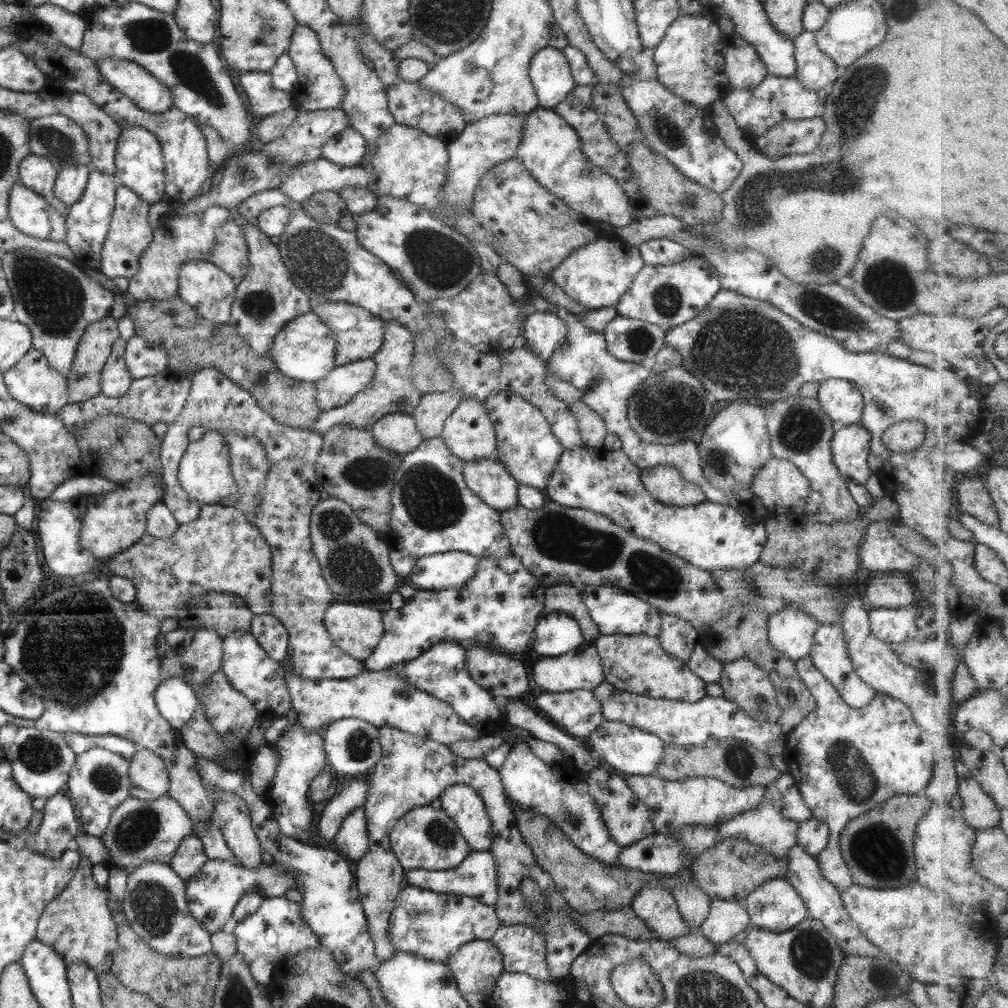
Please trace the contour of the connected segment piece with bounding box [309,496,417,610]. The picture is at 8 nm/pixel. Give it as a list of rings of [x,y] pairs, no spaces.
[[[330,496],[320,499],[311,508],[309,529],[322,577],[334,593],[336,603],[370,606],[380,610],[392,592],[399,592],[406,604],[414,598],[417,589],[401,583],[401,577],[396,575],[390,562],[389,548],[382,534],[362,522],[348,503]]]

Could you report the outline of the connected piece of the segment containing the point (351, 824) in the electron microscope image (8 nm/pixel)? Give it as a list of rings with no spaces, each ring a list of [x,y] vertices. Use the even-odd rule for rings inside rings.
[[[364,807],[355,809],[340,824],[340,830],[334,837],[334,847],[342,856],[358,861],[368,850],[370,836]]]

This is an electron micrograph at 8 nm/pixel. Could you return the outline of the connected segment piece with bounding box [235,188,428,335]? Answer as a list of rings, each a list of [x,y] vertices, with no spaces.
[[[279,188],[263,190],[236,208],[241,223],[255,223],[255,216],[264,208],[286,205],[293,212],[282,233],[279,253],[298,289],[302,289],[313,303],[347,303],[364,308],[379,317],[383,323],[399,323],[413,335],[428,331],[424,318],[424,304],[416,302],[414,294],[394,275],[391,267],[359,244],[355,233],[318,223],[308,216],[300,203],[292,202]]]

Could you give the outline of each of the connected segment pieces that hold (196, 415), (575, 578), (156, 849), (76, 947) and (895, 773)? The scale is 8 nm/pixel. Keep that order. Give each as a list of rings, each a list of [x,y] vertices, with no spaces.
[[[214,368],[200,369],[196,371],[192,379],[193,385],[184,410],[173,424],[169,425],[164,439],[161,440],[160,462],[163,482],[165,482],[162,502],[172,511],[178,524],[188,524],[197,519],[202,506],[200,502],[189,496],[177,479],[179,462],[189,446],[188,431],[193,426],[202,426],[207,431],[234,433],[240,437],[254,437],[260,441],[271,466],[287,458],[297,458],[312,465],[312,471],[305,471],[305,473],[313,476],[315,463],[323,449],[323,436],[310,429],[298,429],[278,424],[273,416],[266,414],[257,405],[256,399],[248,391],[225,378]]]
[[[547,500],[542,508],[536,510],[515,504],[499,515],[504,534],[511,542],[512,554],[517,556],[524,568],[546,588],[564,583],[573,584],[580,589],[588,585],[618,587],[651,604],[662,613],[687,620],[701,634],[707,626],[726,616],[735,604],[718,591],[710,571],[702,570],[687,560],[666,552],[659,544],[634,536],[624,527],[597,512],[583,508],[566,508]]]
[[[166,794],[156,800],[138,800],[128,797],[113,811],[104,834],[98,838],[107,850],[109,868],[133,872],[143,862],[169,863],[178,846],[193,834],[192,819],[177,800]]]
[[[82,856],[71,881],[47,904],[39,920],[36,940],[52,947],[64,959],[67,967],[83,962],[97,973],[109,972],[114,953],[119,947],[118,931],[108,906],[108,894],[92,879],[92,867],[93,863]]]
[[[808,656],[795,661],[796,670],[806,688],[816,699],[816,710],[809,712],[786,736],[783,757],[791,768],[795,786],[801,793],[812,817],[826,822],[829,827],[829,840],[823,852],[815,857],[824,878],[840,892],[853,884],[850,869],[844,862],[839,848],[839,834],[848,822],[872,810],[885,800],[902,796],[922,796],[928,787],[937,757],[937,739],[920,728],[913,719],[907,704],[900,700],[878,693],[862,708],[852,708],[844,702],[836,687],[814,666]]]

